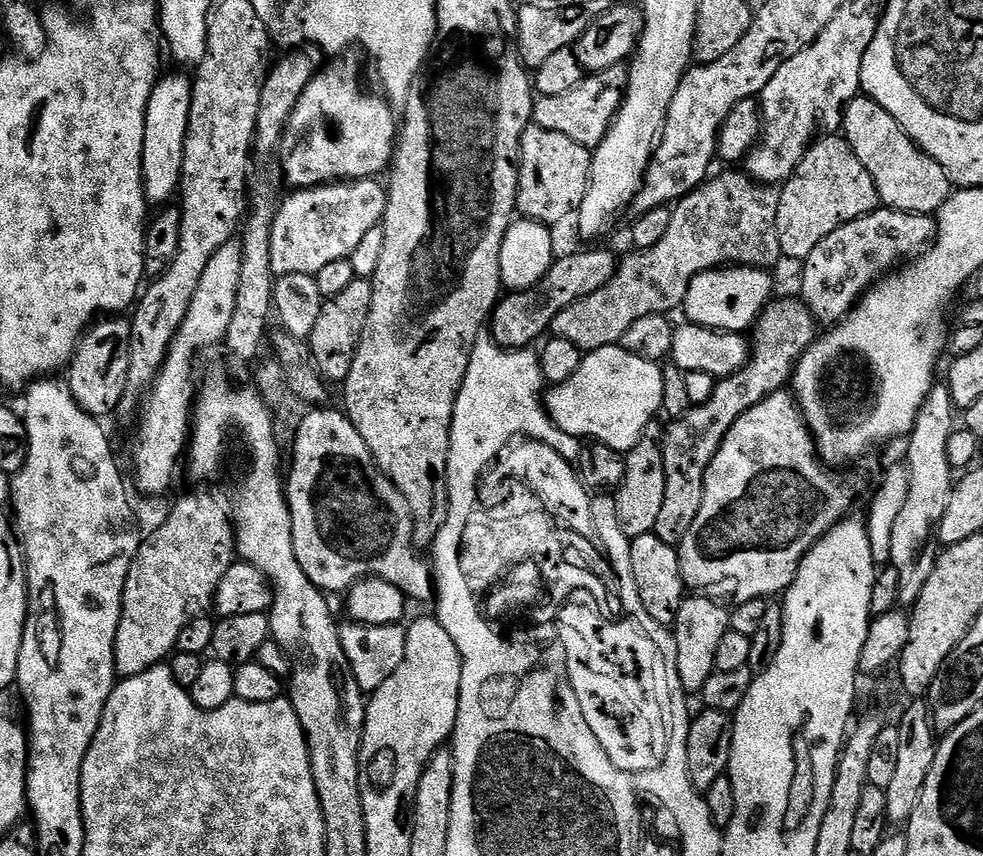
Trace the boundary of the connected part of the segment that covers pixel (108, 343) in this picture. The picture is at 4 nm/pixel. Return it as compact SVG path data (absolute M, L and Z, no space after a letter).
M100 318L80 337L72 362L66 369L66 383L74 402L78 402L86 414L105 418L119 409L126 390L126 378L130 374L131 329L127 319Z

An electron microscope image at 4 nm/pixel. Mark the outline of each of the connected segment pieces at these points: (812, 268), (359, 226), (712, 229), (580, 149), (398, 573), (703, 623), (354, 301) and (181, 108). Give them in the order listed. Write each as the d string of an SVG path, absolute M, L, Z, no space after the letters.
M883 206L876 211L858 218L854 222L846 222L846 226L838 226L834 234L826 234L814 250L802 261L804 273L800 276L799 295L804 305L812 311L812 316L821 325L831 326L840 323L855 308L861 296L876 283L883 280L889 272L901 267L905 262L917 257L931 245L936 235L936 221L932 216L923 216L913 212L899 212Z
M376 178L367 180L349 180L347 182L329 182L316 188L301 188L289 191L279 201L279 208L274 218L270 234L270 258L272 270L276 276L286 274L306 274L315 276L322 266L330 262L347 260L354 254L354 249L362 243L362 238L369 230L381 227L384 211L388 205L388 194L383 183Z
M740 170L714 176L675 201L670 226L664 237L654 242L654 246L629 251L629 256L617 263L616 273L606 282L606 286L602 286L602 290L594 290L594 294L566 306L566 310L562 310L558 318L554 318L551 335L566 338L566 342L574 342L574 346L578 346L584 354L602 347L619 345L622 334L626 334L626 330L630 330L630 326L634 326L638 318L646 318L646 314L672 314L675 308L677 311L683 305L690 282L698 274L719 269L721 265L768 270L771 269L771 264L781 263L776 229L779 191L775 187L757 183Z
M530 126L520 139L520 177L518 178L518 194L516 206L519 215L526 220L537 220L539 224L557 226L568 215L575 213L580 207L582 198L588 189L588 179L592 169L592 152L586 146L578 146L574 138L566 138L566 134L558 134L554 130L542 130Z
M320 406L308 410L296 428L296 445L292 448L292 466L287 473L285 495L291 511L294 554L302 572L325 594L346 592L358 581L377 578L398 586L409 601L428 600L434 589L434 573L412 543L412 528L400 498L400 492L377 468L362 434L354 430L343 411Z
M708 594L685 595L676 615L674 625L674 657L676 660L677 677L680 679L685 693L703 693L706 682L710 682L716 671L714 654L722 643L722 634L730 630L730 612L726 607L715 604Z
M357 278L342 290L342 294L327 297L320 307L318 322L314 322L314 330L308 335L308 345L314 354L316 369L325 381L342 382L350 374L350 366L356 357L356 348L360 345L360 335L366 326L366 318L370 314L372 301L372 281Z
M184 76L157 79L146 106L146 138L142 142L144 195L152 206L164 206L177 195L182 178L182 154L186 150L186 126L190 122L192 80Z

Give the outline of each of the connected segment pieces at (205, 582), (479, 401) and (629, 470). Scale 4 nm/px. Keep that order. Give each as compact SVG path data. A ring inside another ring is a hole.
M192 492L182 497L172 513L143 537L130 566L114 646L117 677L142 674L176 652L182 626L213 607L218 582L237 556L230 512L220 505L219 498L212 492Z
M481 335L472 349L466 378L454 402L448 451L448 486L474 486L481 469L485 469L490 458L494 458L494 452L520 434L540 437L541 442L550 446L564 447L569 458L579 457L581 445L573 442L570 434L557 428L548 416L542 399L545 384L540 358L535 351L528 348L500 348L491 335Z
M656 422L648 424L640 441L626 453L626 474L619 488L615 489L616 513L614 519L629 540L649 535L656 527L658 510L666 492L666 462L662 459L662 428Z

